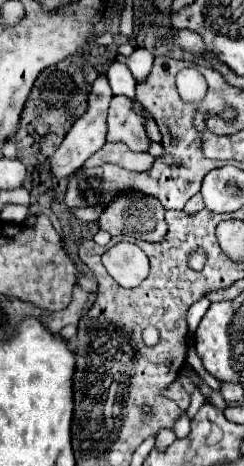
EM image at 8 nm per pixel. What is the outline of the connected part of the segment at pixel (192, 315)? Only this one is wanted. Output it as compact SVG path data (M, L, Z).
M203 297L203 299L199 299L197 303L193 303L193 305L189 307L187 311L187 325L191 333L195 333L195 329L197 329L197 325L199 325L201 317L205 315L205 311L207 311L209 305L211 305L211 301Z

